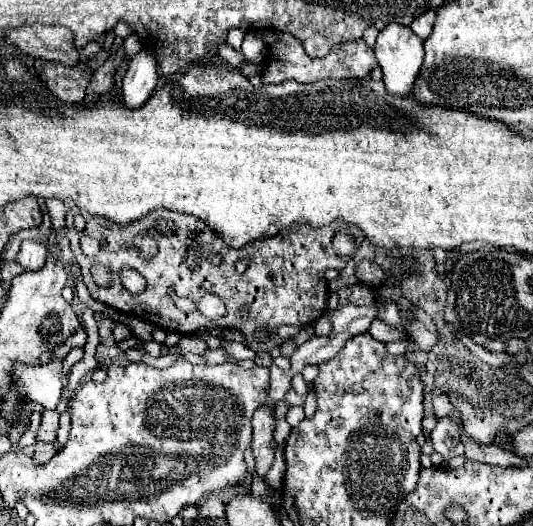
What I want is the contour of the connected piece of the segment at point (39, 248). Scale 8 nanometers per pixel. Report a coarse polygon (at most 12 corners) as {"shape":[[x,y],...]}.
{"shape":[[24,240],[16,262],[24,270],[40,270],[48,246]]}

